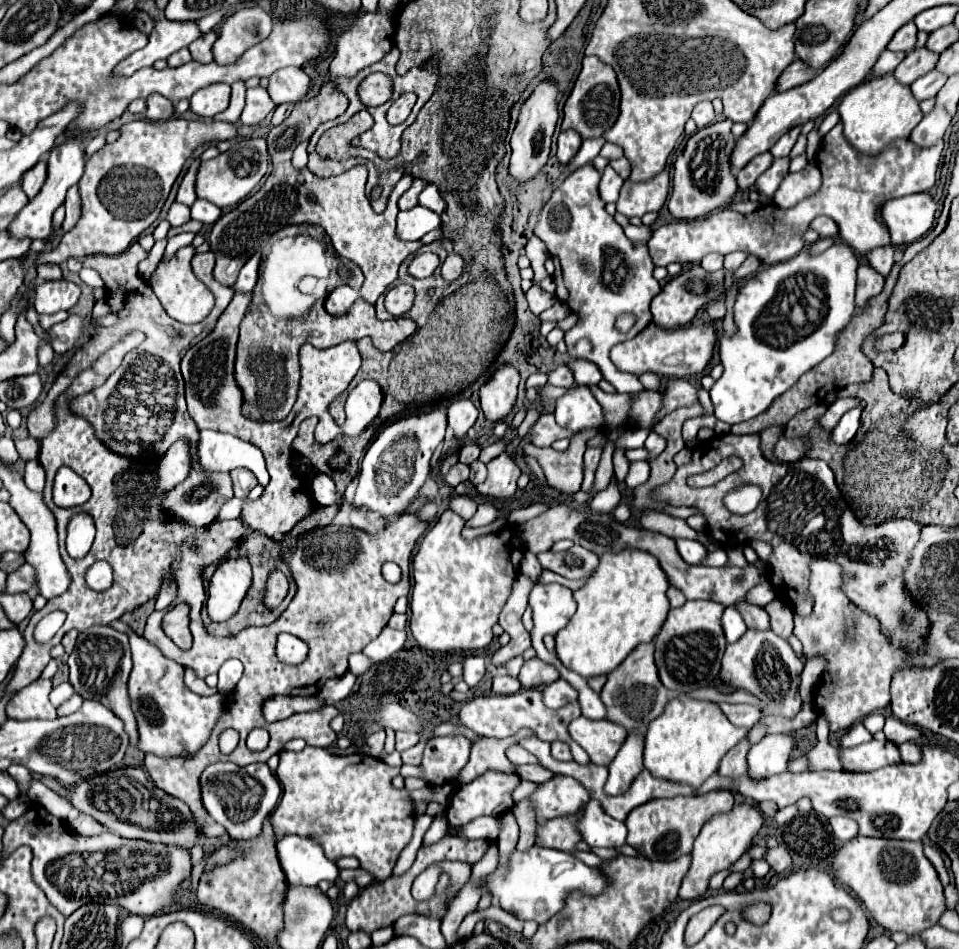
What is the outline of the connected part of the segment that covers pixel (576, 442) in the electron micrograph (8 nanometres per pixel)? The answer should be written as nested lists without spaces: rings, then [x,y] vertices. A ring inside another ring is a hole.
[[[585,431],[585,435],[573,435],[567,451],[555,449],[537,449],[535,457],[539,459],[545,477],[553,489],[559,493],[577,493],[583,483],[583,453],[585,443],[597,435],[597,431]]]

